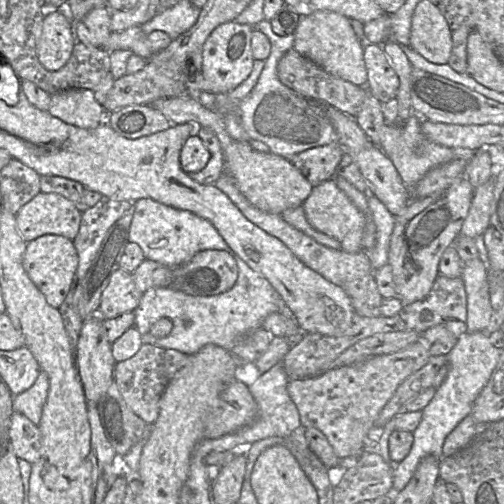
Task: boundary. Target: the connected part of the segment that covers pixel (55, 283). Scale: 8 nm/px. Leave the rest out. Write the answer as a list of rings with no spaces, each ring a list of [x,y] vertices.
[[[45,234],[27,242],[23,266],[29,278],[45,296],[47,303],[59,308],[72,287],[78,266],[78,254],[72,240],[59,235]]]

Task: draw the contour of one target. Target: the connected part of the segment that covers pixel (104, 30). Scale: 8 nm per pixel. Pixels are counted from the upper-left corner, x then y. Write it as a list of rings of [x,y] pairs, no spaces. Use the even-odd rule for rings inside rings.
[[[100,6],[92,9],[82,19],[72,21],[76,42],[104,48],[111,34],[110,15],[111,10],[107,6]]]

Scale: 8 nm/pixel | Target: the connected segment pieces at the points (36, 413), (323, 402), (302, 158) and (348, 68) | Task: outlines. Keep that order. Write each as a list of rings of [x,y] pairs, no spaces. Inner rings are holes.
[[[40,371],[36,381],[29,389],[13,396],[13,411],[25,415],[30,421],[38,425],[48,391],[48,376],[44,371]]]
[[[421,340],[391,354],[377,355],[364,361],[340,366],[318,376],[289,380],[287,392],[295,404],[303,428],[317,428],[328,439],[339,459],[355,458],[371,443],[372,435],[377,434],[376,419],[395,393],[397,387],[411,374],[425,366],[431,355]]]
[[[335,141],[328,145],[307,149],[290,157],[289,161],[314,187],[334,178],[343,154],[344,148]]]
[[[318,10],[301,16],[293,34],[294,49],[299,54],[335,77],[360,87],[367,86],[364,46],[347,17],[333,11]]]

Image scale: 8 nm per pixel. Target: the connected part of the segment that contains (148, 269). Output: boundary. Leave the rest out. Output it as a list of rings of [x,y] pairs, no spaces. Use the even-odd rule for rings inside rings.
[[[203,250],[178,266],[167,266],[144,259],[132,274],[137,288],[144,293],[150,288],[168,288],[193,296],[212,296],[229,290],[236,282],[238,268],[234,258],[223,250]]]

